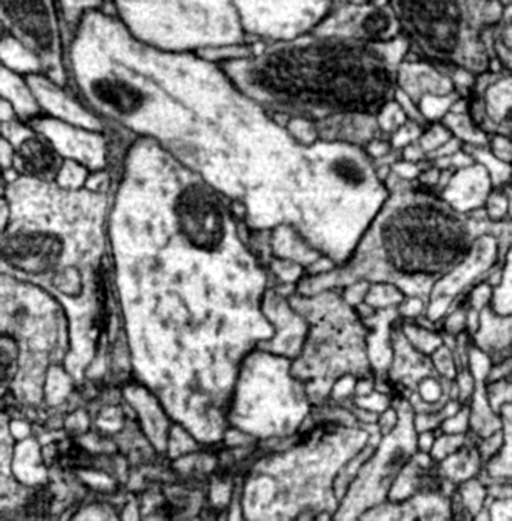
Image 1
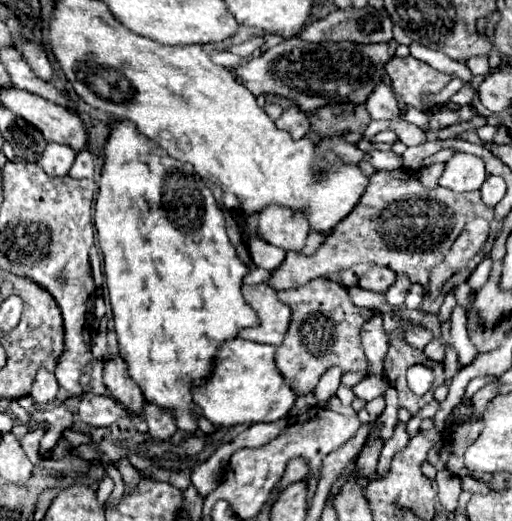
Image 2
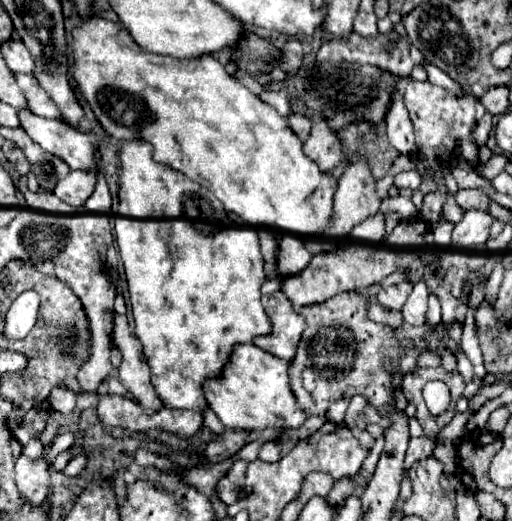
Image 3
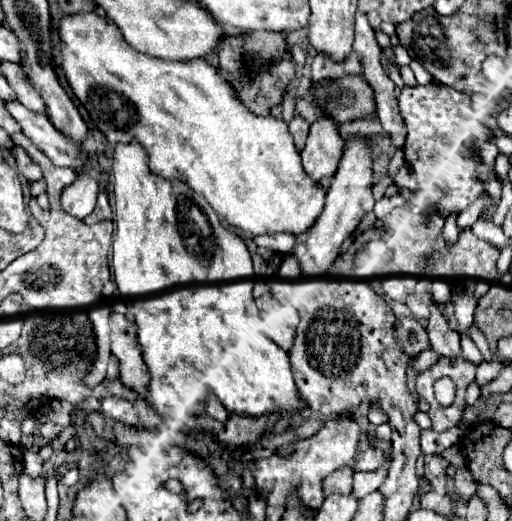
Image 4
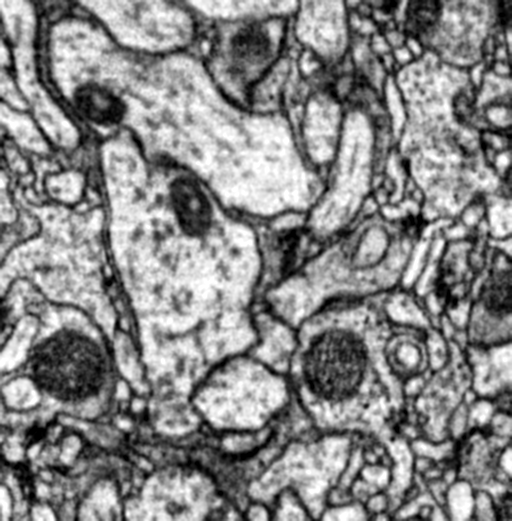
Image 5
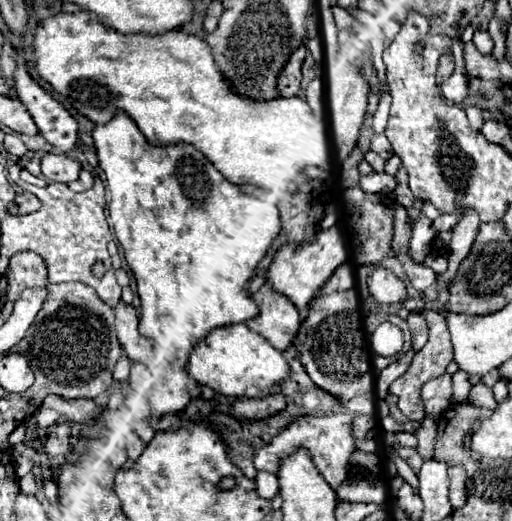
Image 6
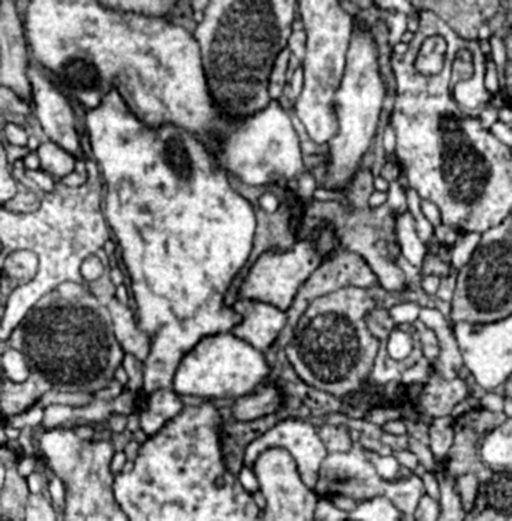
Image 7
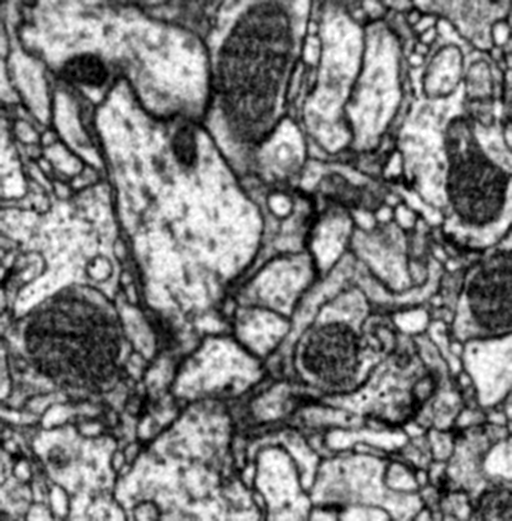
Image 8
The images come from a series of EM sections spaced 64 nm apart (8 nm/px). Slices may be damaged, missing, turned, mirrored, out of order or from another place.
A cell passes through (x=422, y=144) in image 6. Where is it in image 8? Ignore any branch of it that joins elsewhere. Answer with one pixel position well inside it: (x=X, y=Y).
(x=465, y=168)

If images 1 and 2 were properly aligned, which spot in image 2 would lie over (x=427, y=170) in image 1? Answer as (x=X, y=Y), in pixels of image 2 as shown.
(x=420, y=157)

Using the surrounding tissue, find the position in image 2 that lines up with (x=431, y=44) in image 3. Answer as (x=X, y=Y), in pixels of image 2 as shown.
(x=411, y=16)

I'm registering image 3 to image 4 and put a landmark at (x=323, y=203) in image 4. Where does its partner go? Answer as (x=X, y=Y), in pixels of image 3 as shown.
(x=330, y=199)

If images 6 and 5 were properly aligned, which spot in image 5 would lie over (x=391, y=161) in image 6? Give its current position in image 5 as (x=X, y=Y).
(x=406, y=188)

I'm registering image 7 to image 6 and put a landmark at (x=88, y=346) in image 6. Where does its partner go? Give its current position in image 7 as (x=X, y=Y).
(x=82, y=345)

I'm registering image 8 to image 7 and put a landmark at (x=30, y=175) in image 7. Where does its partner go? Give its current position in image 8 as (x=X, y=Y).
(x=39, y=174)

